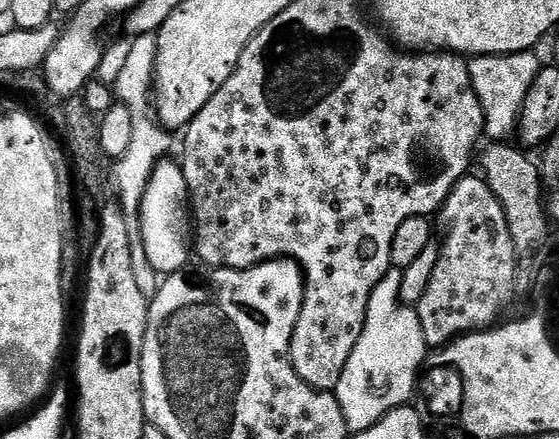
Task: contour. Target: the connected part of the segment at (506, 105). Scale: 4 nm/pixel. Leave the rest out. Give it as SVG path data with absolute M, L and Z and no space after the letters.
M530 50L513 52L509 56L475 56L468 61L473 89L485 115L484 135L490 136L490 141L501 142L509 138L509 135L514 135L525 95L529 93L529 87L533 85L543 67L543 61L536 56L537 54L536 51Z

